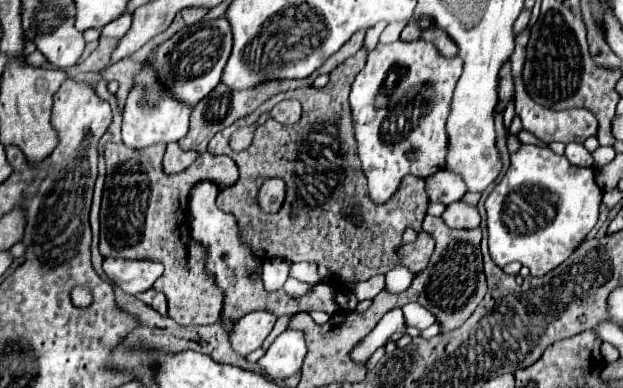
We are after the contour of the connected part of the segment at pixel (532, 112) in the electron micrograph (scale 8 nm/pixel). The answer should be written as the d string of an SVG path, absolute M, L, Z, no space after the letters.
M523 30L517 38L515 38L515 52L511 56L511 68L513 68L513 78L515 78L515 112L519 114L521 122L523 122L523 128L529 130L533 136L537 136L541 142L549 144L549 142L563 142L563 144L569 144L569 142L585 142L589 136L595 136L597 132L597 120L591 112L587 110L561 110L561 112L555 112L555 110L549 110L549 108L543 108L539 104L535 104L527 92L525 92L525 86L521 82L521 70L523 70L523 62L525 62L525 46L527 46L527 40L529 40L529 30Z

